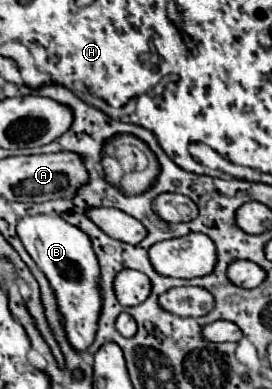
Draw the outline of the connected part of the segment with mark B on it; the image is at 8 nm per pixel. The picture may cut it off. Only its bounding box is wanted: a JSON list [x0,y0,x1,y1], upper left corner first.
[17,215,101,353]

